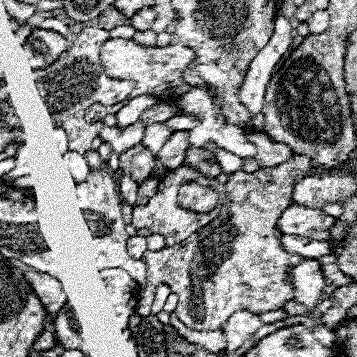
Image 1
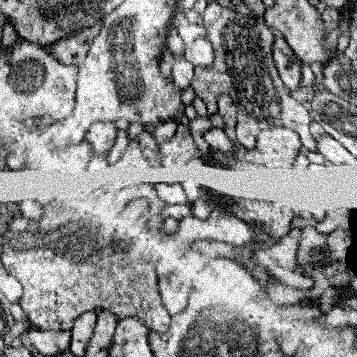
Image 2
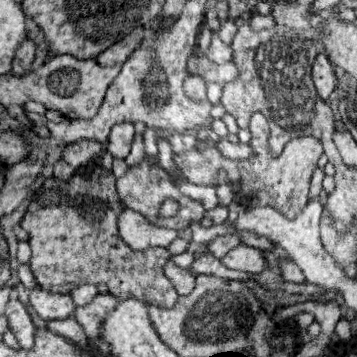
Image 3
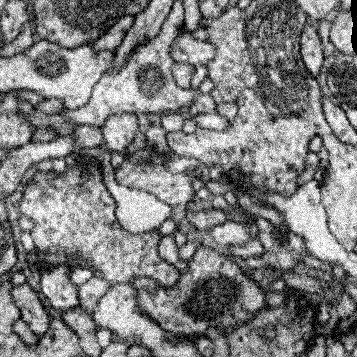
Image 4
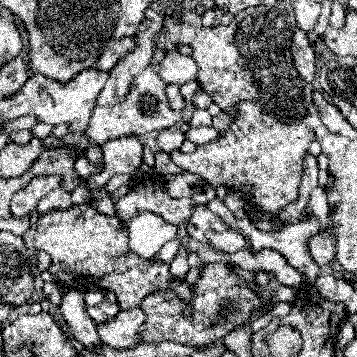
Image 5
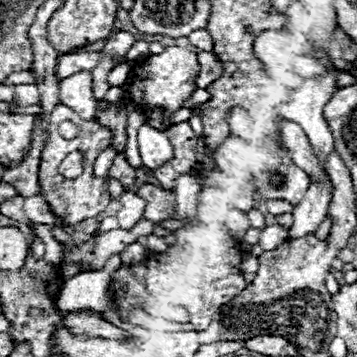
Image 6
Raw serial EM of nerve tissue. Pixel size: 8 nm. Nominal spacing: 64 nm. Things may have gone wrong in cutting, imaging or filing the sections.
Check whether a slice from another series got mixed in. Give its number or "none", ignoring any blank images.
none

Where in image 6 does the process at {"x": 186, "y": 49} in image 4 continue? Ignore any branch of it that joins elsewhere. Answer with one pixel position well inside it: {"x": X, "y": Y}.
{"x": 305, "y": 219}

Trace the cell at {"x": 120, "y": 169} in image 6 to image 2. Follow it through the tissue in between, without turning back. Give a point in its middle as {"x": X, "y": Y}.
{"x": 175, "y": 295}

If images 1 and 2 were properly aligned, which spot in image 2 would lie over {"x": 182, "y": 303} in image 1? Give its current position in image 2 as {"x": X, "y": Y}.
{"x": 29, "y": 223}

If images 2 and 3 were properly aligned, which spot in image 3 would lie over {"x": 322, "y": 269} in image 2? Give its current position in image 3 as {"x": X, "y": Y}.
{"x": 337, "y": 250}

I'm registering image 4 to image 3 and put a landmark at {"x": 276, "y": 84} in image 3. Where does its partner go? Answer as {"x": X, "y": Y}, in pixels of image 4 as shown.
{"x": 265, "y": 60}

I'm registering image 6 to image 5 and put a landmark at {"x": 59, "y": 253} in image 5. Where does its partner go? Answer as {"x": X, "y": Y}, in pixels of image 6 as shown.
{"x": 163, "y": 60}

